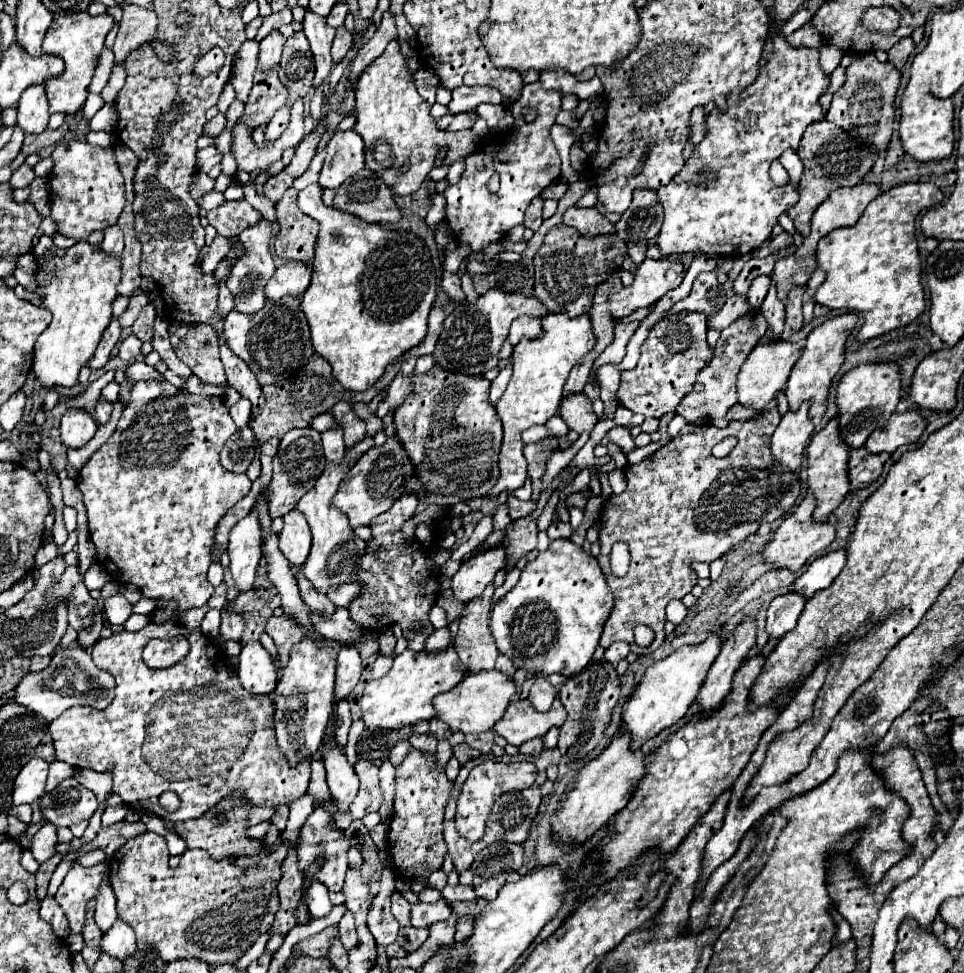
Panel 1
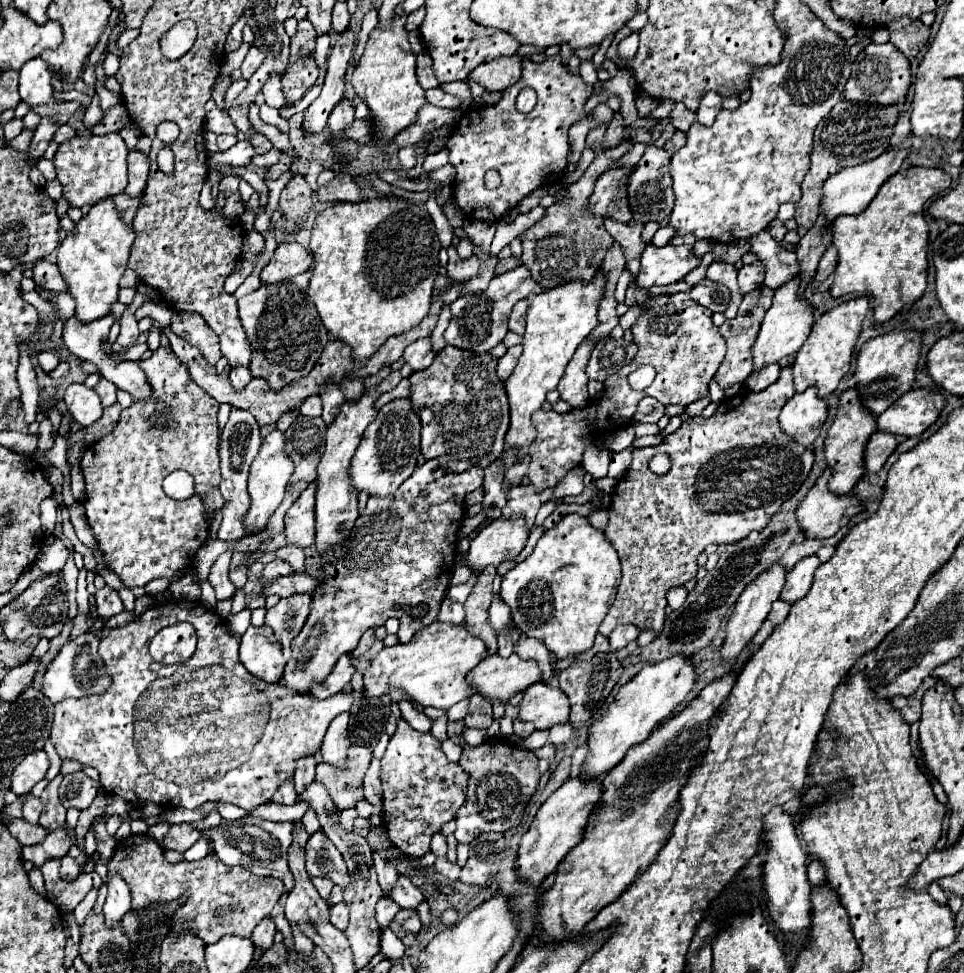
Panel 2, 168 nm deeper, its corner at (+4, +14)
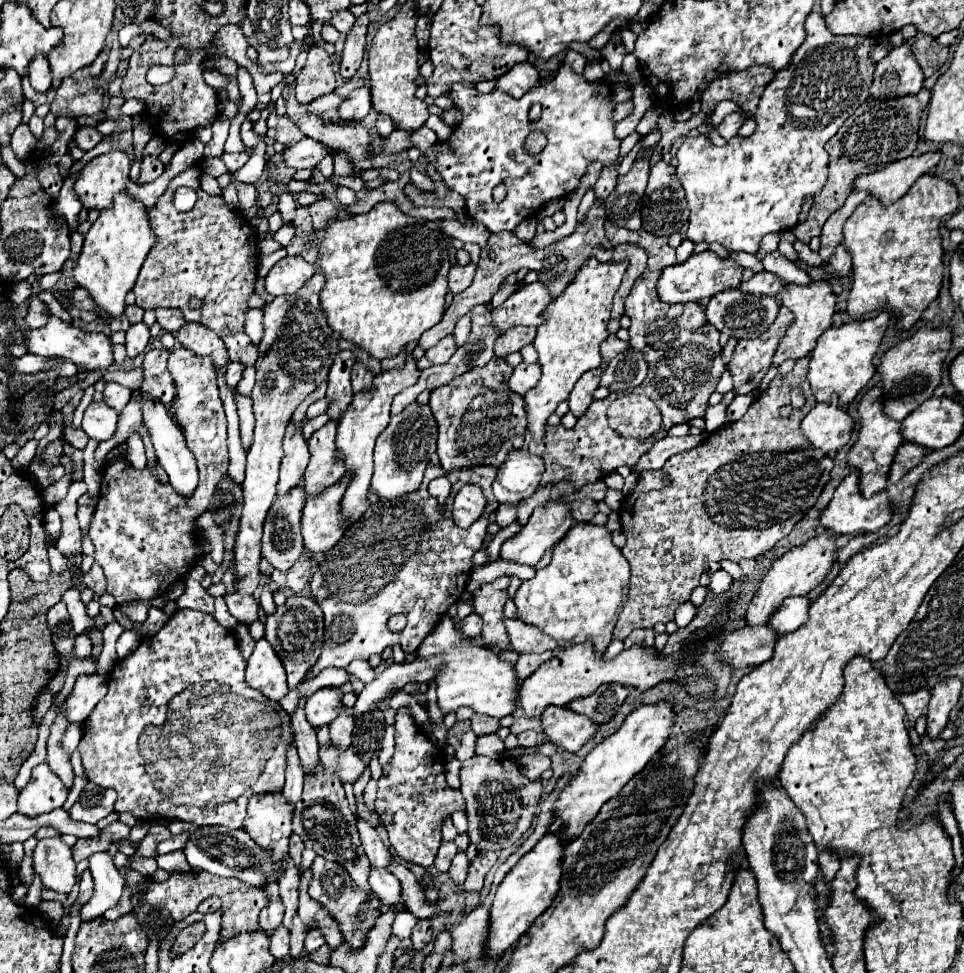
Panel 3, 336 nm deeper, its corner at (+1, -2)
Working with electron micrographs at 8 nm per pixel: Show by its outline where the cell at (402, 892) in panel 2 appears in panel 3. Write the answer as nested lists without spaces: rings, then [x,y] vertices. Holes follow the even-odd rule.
[[[372,868],[370,886],[372,886],[374,894],[382,900],[384,908],[390,908],[394,912],[406,910],[406,904],[402,898],[402,884],[392,872],[376,872],[376,868]]]

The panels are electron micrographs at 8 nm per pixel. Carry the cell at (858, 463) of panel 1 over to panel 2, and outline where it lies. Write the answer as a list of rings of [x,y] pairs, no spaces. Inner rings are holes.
[[[875,432],[865,448],[865,468],[867,472],[879,472],[887,458],[895,452],[899,440],[889,432]]]

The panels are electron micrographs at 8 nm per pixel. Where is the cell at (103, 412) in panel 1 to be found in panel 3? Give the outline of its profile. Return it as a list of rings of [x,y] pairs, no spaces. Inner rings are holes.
[[[108,382],[106,384],[106,390],[104,390],[104,402],[114,408],[118,414],[124,410],[124,406],[130,402],[132,398],[132,390],[130,388],[124,388],[116,382]]]

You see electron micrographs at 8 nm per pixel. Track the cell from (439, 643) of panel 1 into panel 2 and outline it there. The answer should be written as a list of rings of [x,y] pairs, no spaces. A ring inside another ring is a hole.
[[[443,602],[441,612],[437,616],[439,622],[451,622],[451,624],[463,624],[465,622],[465,608],[459,602]]]

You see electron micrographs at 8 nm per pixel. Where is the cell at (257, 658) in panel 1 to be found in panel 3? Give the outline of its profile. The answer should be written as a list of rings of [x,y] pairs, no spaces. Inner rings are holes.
[[[262,638],[256,642],[246,666],[246,684],[260,690],[270,700],[282,700],[288,694],[286,672],[274,648]]]

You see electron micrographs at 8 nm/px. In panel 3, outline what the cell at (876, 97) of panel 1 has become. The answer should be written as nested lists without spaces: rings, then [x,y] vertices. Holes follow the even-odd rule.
[[[908,44],[894,48],[884,60],[876,64],[874,80],[870,86],[870,98],[898,98],[916,96],[922,90],[924,74],[916,64]]]

